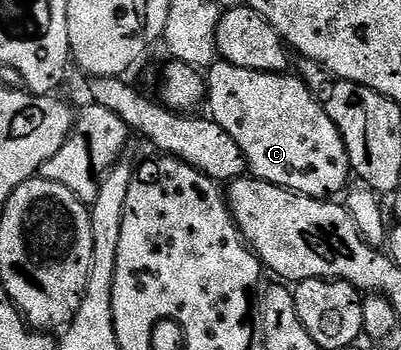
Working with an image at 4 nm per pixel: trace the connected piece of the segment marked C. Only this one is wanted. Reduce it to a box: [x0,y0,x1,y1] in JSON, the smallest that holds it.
[208,61,352,200]

